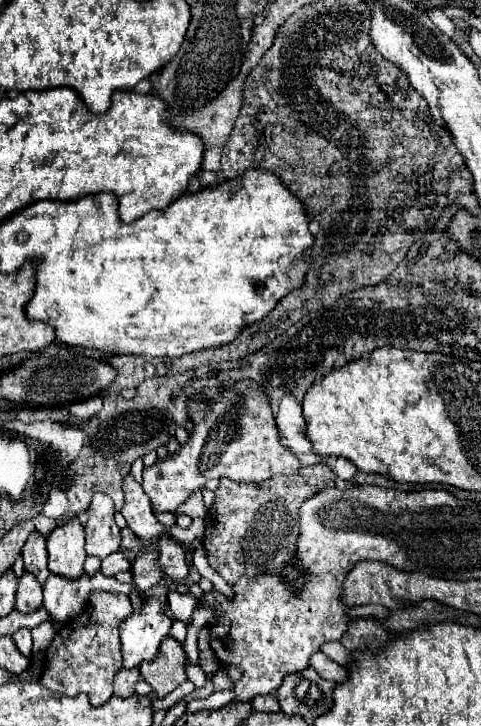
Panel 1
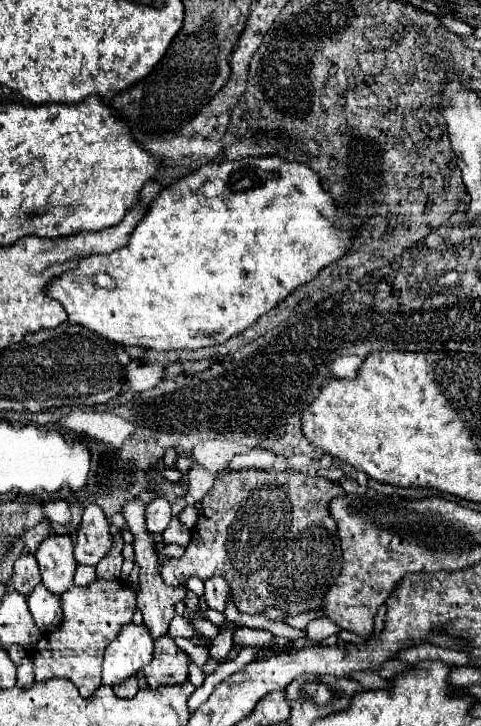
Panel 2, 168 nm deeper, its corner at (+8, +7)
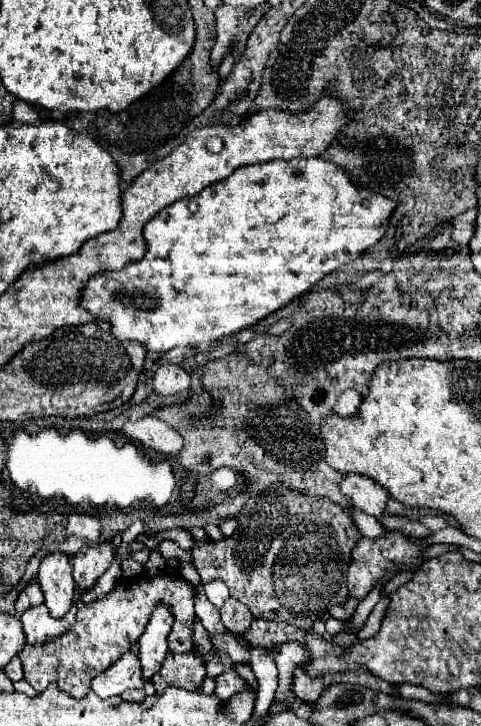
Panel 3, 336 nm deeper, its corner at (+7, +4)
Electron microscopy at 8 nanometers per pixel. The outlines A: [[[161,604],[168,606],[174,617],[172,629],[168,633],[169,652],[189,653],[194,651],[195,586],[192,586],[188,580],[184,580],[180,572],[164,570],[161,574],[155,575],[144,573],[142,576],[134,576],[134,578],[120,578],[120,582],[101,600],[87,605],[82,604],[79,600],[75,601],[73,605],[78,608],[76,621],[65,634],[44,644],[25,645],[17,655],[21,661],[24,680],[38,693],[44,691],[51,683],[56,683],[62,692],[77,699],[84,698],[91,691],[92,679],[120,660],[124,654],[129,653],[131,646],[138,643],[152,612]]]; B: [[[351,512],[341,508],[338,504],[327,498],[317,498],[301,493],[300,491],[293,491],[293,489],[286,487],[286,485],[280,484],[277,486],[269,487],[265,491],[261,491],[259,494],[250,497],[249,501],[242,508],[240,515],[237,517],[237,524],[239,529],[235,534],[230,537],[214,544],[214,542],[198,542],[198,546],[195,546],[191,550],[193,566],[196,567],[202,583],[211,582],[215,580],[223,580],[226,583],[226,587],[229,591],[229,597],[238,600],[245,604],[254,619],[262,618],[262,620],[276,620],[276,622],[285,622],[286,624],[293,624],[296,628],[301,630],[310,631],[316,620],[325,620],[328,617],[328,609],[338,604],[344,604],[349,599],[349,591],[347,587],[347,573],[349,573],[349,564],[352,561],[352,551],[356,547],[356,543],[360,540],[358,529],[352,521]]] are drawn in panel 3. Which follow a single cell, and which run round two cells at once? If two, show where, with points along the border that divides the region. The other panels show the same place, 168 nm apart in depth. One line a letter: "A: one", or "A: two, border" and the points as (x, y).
A: one
B: one

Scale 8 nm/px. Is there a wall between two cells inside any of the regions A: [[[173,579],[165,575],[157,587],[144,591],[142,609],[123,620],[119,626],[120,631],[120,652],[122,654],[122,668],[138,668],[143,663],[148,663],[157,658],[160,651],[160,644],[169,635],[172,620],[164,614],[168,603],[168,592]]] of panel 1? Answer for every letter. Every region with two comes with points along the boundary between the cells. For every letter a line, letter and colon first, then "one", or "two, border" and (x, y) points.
A: one

